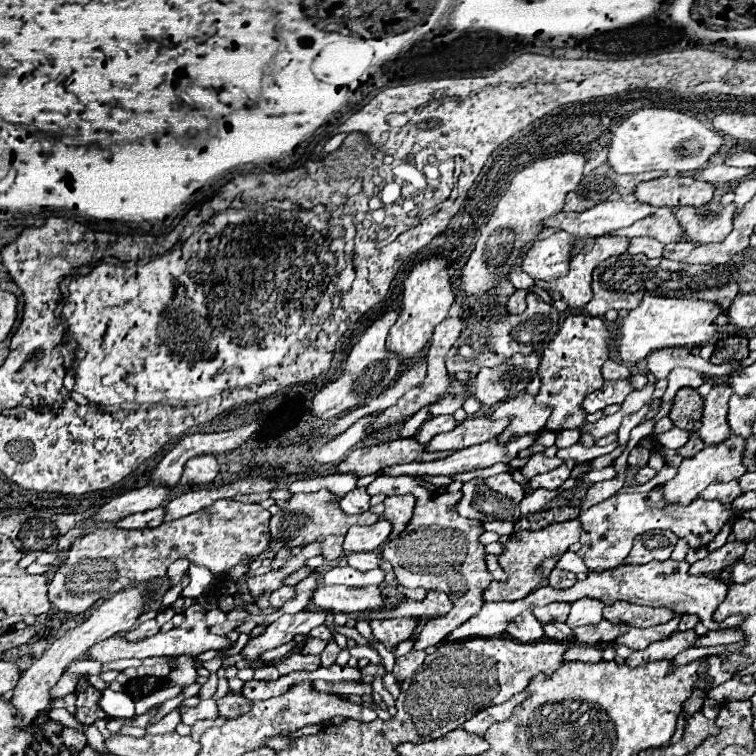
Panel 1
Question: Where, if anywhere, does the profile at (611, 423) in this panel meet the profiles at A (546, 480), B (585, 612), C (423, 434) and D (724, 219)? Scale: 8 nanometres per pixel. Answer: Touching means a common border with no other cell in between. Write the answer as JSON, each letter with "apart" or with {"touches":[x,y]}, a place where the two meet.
{"A":"apart","B":"apart","C":"apart","D":"apart"}

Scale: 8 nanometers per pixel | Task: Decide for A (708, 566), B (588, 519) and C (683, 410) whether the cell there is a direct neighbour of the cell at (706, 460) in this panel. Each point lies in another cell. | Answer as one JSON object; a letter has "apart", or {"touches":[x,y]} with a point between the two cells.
{"A":"apart","B":{"touches":[674,502]},"C":"apart"}

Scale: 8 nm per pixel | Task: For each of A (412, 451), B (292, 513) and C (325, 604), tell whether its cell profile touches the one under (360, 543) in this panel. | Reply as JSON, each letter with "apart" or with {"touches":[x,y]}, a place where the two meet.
{"A":"apart","B":{"touches":[352,526]},"C":"apart"}

